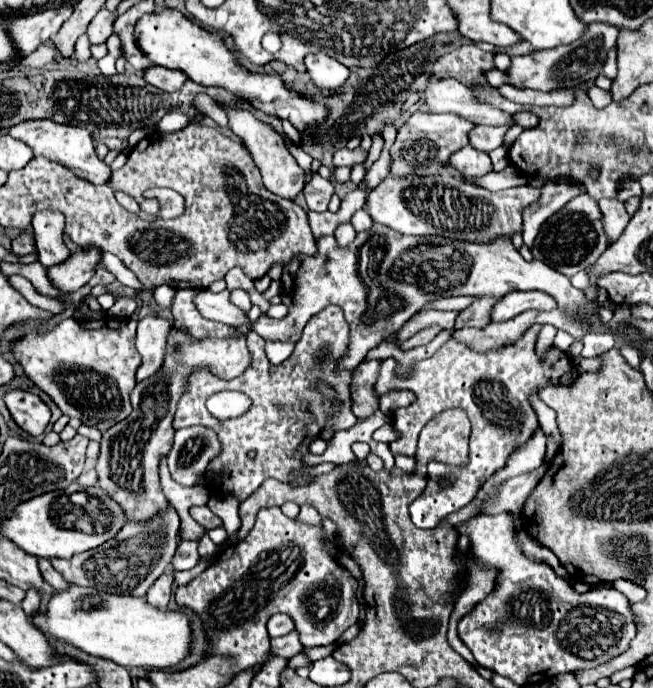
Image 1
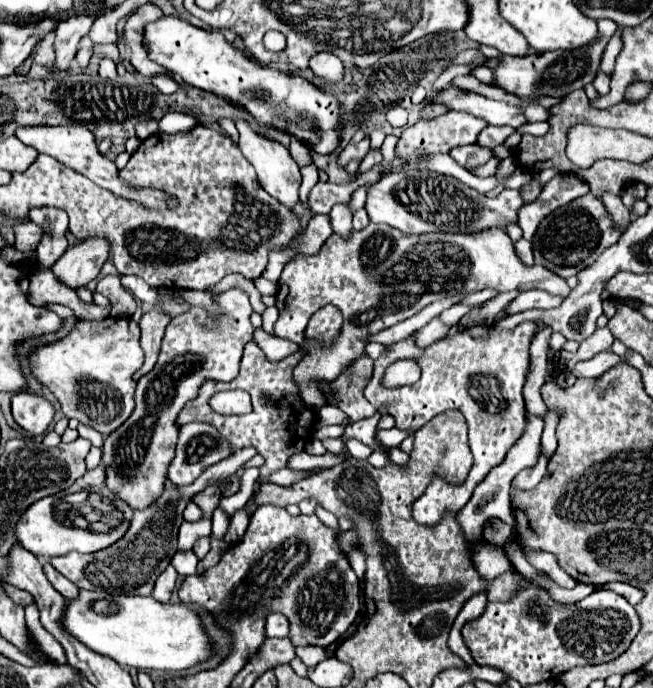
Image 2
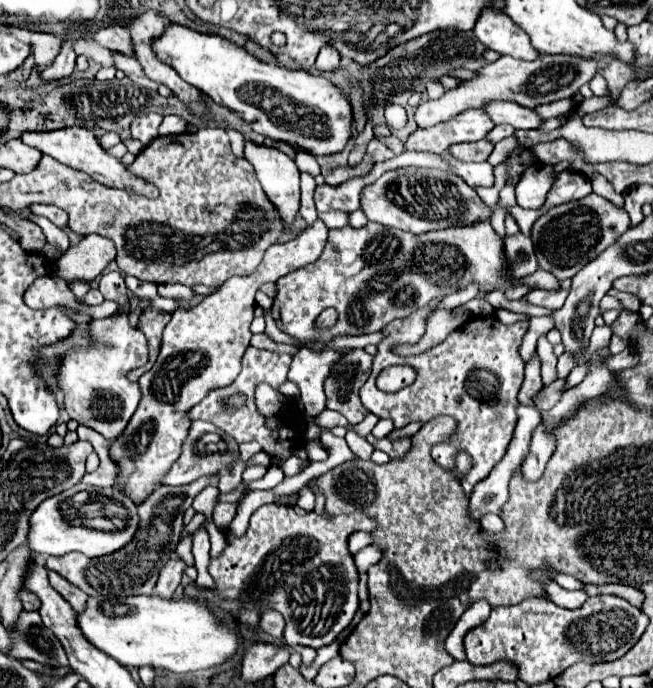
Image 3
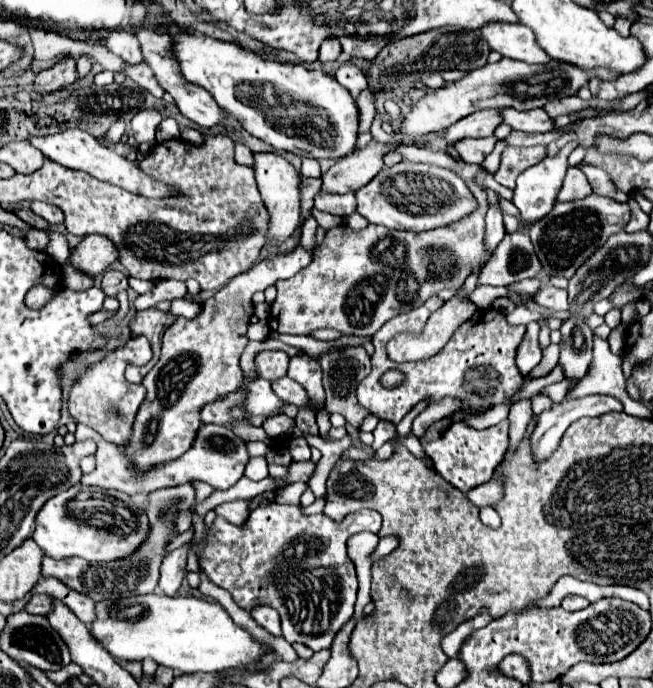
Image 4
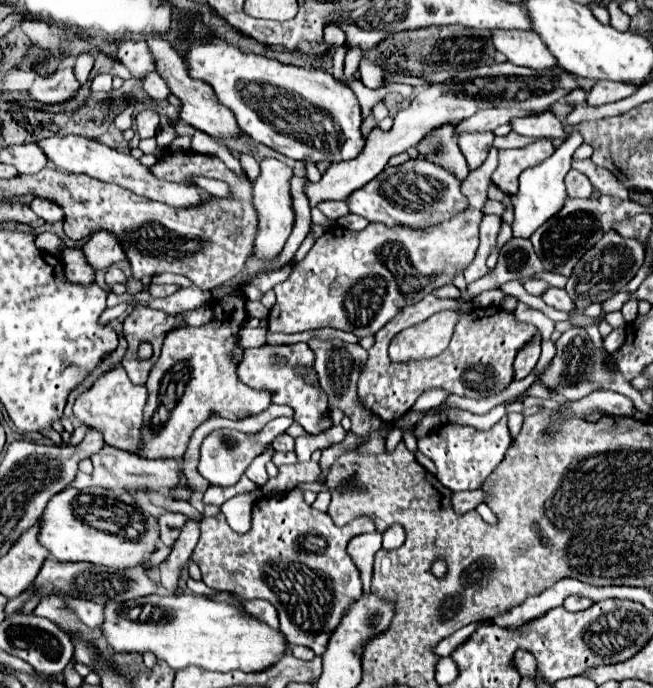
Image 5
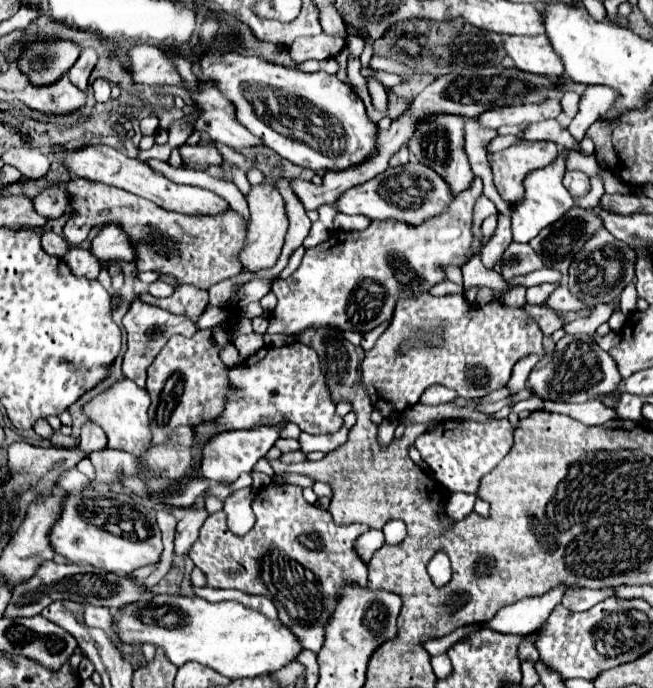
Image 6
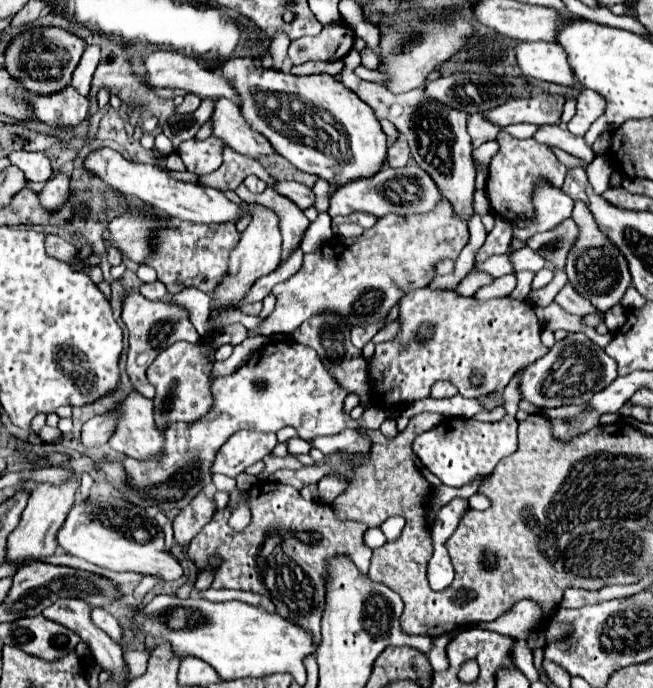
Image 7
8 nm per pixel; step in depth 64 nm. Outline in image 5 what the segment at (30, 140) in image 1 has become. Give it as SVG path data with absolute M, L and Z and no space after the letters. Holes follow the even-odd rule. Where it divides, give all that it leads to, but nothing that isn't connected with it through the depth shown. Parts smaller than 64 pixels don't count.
M64 136L64 138L48 138L38 142L38 146L44 150L44 154L48 156L48 160L62 172L66 174L88 174L90 178L102 180L102 182L112 182L118 184L138 196L168 204L172 208L190 208L190 206L198 206L202 202L206 202L210 198L210 194L198 186L192 184L176 184L176 182L166 182L166 180L158 180L146 166L140 164L140 160L132 158L130 154L122 154L110 146L104 146L96 140L90 138L82 138L82 136Z

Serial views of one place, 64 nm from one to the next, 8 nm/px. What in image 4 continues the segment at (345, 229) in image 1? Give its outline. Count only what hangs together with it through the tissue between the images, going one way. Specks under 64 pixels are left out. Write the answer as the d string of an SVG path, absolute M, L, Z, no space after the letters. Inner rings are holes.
M312 210L312 216L316 218L318 226L322 226L324 230L330 230L330 228L336 228L338 224L342 224L342 218L338 216L332 216L332 214L326 214L326 212L320 212L320 210Z

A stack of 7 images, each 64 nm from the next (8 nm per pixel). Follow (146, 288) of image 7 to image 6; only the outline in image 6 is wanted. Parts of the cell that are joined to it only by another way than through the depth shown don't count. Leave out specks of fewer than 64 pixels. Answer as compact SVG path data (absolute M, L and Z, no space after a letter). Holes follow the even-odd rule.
M160 280L148 286L148 294L152 294L154 298L164 298L164 296L170 296L172 292L174 292L174 288L166 282L160 282Z

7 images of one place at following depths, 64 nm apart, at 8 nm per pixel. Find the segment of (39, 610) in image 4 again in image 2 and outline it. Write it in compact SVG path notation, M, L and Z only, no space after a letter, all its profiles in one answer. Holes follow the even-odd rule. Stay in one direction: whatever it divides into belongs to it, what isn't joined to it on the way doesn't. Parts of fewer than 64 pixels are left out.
M6 584L4 588L6 588L8 596L10 596L10 598L12 598L12 600L14 600L16 604L22 604L22 606L28 606L28 604L32 604L32 602L34 602L32 594L28 594L26 590L18 590L18 588L10 586L10 584Z

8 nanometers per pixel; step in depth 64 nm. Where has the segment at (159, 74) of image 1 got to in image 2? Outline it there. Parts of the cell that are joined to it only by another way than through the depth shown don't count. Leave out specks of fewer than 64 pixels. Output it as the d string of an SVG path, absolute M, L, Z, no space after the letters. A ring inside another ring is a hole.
M154 76L152 82L154 82L154 86L156 86L162 94L172 94L172 92L176 92L176 90L180 88L180 86L178 86L172 78L168 78L168 76Z

